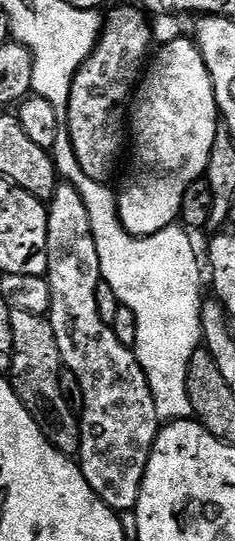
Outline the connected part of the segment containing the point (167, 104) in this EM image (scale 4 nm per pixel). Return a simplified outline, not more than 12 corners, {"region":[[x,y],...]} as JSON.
{"region":[[191,36],[155,50],[130,102],[122,227],[177,224],[218,124]]}

